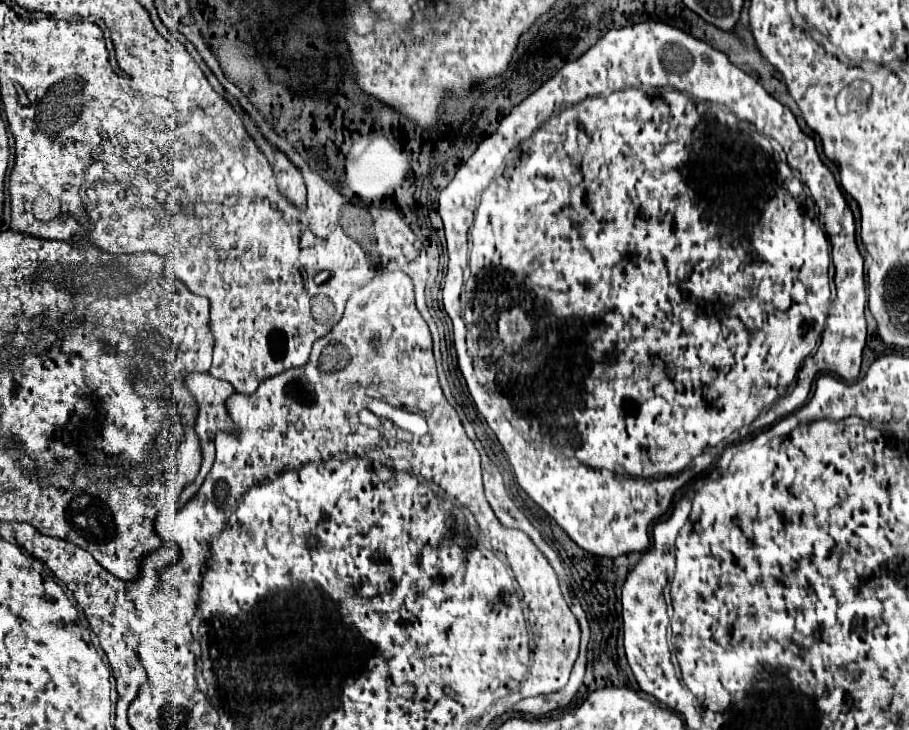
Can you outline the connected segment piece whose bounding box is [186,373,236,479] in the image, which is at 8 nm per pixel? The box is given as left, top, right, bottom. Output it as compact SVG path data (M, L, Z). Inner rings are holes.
M192 373L186 377L186 387L198 399L198 419L196 419L196 433L202 441L202 469L198 473L200 479L208 475L214 463L214 437L216 433L234 431L234 423L226 411L226 399L236 393L228 381L214 379L208 373Z

